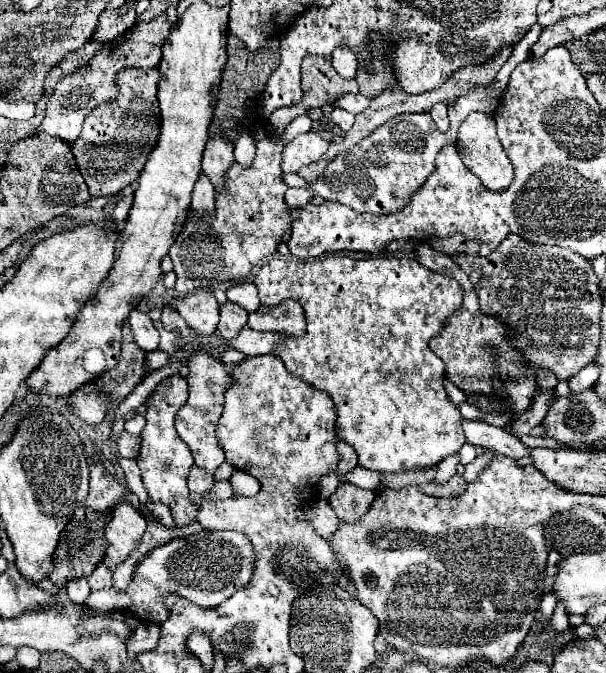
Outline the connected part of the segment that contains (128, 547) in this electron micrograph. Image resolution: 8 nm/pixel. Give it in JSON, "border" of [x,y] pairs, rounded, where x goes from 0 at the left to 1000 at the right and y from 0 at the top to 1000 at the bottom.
{"border":[[[201,747],[186,758],[186,768],[173,786],[173,798],[180,804],[180,813],[173,822],[180,848],[186,848],[190,840],[203,837],[213,828],[213,822],[229,813],[236,789],[239,789],[239,777],[219,752]]]}

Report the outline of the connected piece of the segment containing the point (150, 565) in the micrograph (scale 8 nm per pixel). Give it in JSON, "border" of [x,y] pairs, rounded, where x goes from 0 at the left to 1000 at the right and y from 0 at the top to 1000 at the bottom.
{"border":[[[335,789],[335,792],[322,792],[315,798],[305,798],[305,801],[285,801],[266,813],[256,813],[252,819],[246,819],[239,825],[239,831],[233,837],[226,837],[219,860],[205,880],[193,878],[193,875],[150,878],[147,890],[140,893],[140,902],[150,908],[196,906],[203,911],[216,911],[239,926],[249,926],[249,923],[269,926],[279,917],[279,905],[269,896],[269,887],[276,881],[289,881],[289,884],[312,890],[318,899],[325,899],[332,905],[355,905],[371,890],[378,890],[388,881],[388,875],[408,869],[408,863],[414,860],[414,834],[417,834],[414,810],[408,810],[408,798],[401,798],[401,792],[388,792],[388,789],[348,789],[345,792],[345,789]]]}

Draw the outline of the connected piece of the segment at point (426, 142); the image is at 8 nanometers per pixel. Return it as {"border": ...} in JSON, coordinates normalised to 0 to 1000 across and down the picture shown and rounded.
{"border":[[[668,168],[642,177],[579,224],[556,230],[520,275],[510,275],[490,257],[467,257],[464,263],[474,278],[510,278],[536,299],[573,305],[589,316],[655,316],[678,299],[678,290],[718,254],[721,227],[734,215],[751,215],[754,192],[757,186],[744,186],[738,198],[724,198],[708,168]]]}

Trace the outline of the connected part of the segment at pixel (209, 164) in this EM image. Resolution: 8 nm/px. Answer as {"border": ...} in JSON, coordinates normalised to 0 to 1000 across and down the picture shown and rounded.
{"border":[[[365,201],[348,204],[338,218],[338,227],[335,227],[335,257],[345,263],[355,284],[368,281],[368,275],[371,275],[368,260],[384,245],[384,239],[388,239],[384,215]]]}

